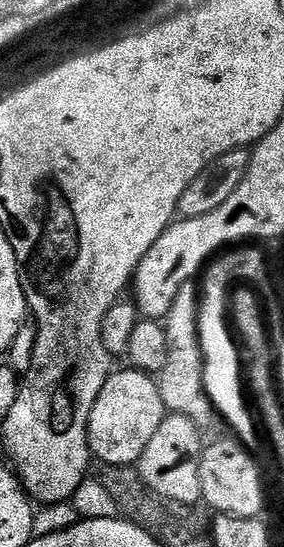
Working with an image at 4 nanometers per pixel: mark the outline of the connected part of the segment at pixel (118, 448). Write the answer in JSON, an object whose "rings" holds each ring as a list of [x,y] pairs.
{"rings":[[[125,367],[125,372],[113,371],[108,381],[102,386],[98,398],[94,402],[94,410],[90,410],[88,423],[88,451],[93,457],[101,460],[101,465],[113,468],[127,468],[135,465],[142,458],[142,450],[154,438],[158,426],[162,426],[166,409],[162,402],[162,394],[158,390],[155,379],[149,373],[138,372],[135,368]]]}

